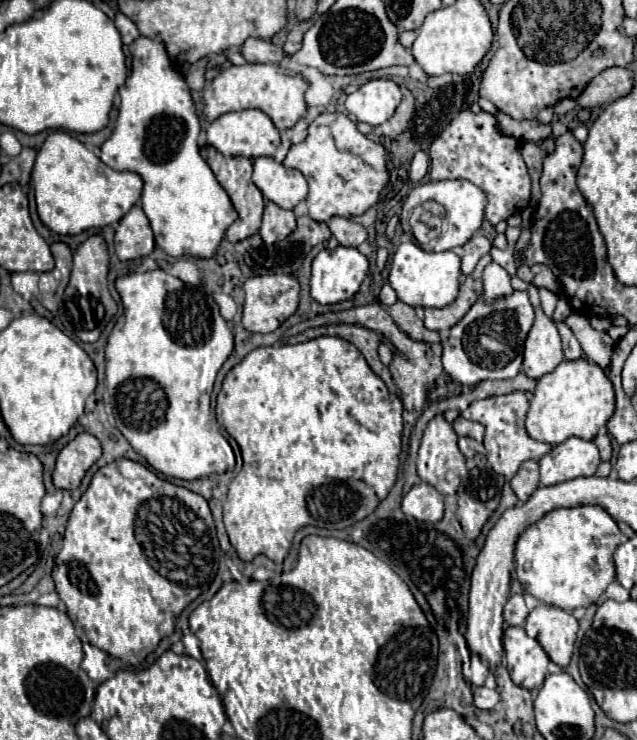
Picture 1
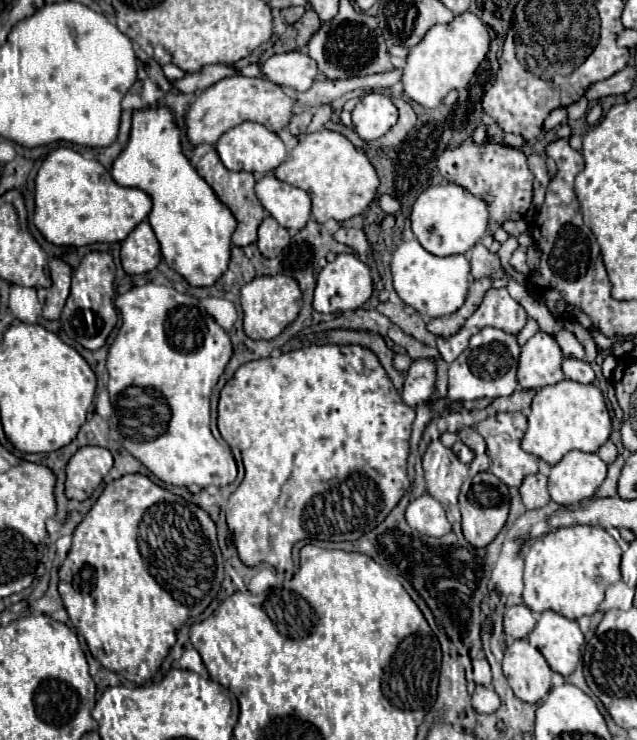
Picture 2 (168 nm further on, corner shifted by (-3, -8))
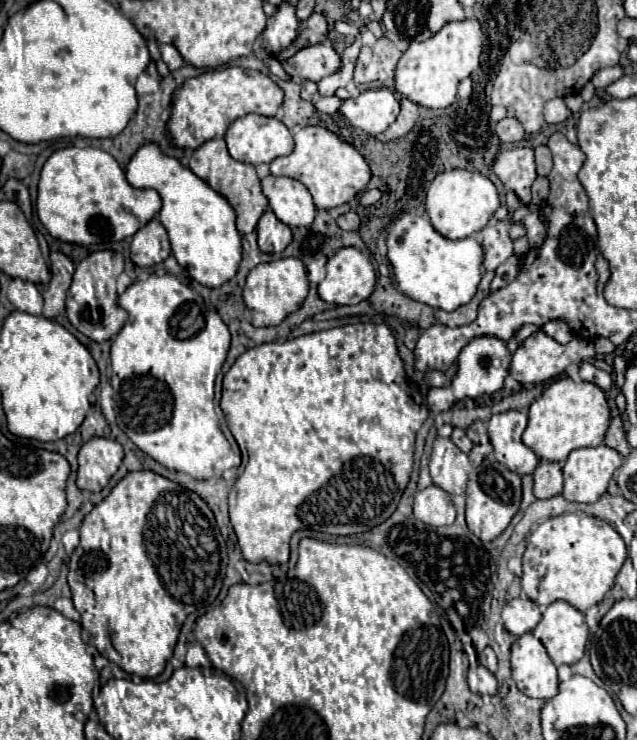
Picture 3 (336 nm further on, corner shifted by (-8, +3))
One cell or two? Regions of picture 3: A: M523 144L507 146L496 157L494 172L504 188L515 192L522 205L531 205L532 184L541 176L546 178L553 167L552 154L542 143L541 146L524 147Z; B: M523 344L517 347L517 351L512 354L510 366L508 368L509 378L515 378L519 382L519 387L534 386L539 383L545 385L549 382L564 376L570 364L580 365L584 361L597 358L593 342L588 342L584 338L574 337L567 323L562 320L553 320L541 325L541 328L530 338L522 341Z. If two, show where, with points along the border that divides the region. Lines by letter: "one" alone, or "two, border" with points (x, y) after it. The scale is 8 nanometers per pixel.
A: two, border (533, 146), (535, 171), (538, 174)
B: two, border (540, 329), (561, 343), (566, 343), (571, 338), (574, 338)

